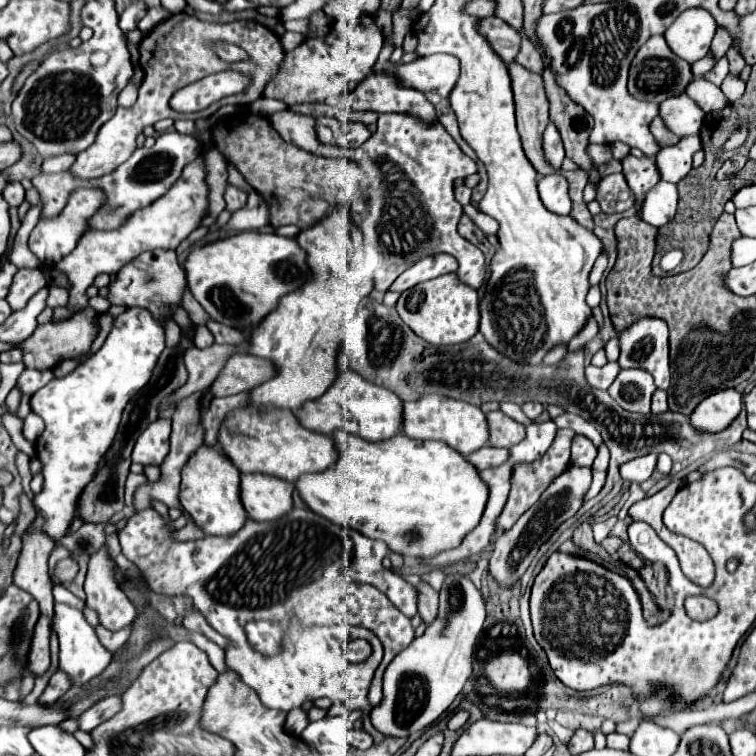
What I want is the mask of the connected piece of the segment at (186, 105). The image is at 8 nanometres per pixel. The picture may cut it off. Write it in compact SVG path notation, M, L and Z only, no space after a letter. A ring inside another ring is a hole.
M218 72L182 88L172 96L170 104L178 112L198 112L208 108L214 100L240 92L246 88L246 84L248 76L242 76L238 72Z

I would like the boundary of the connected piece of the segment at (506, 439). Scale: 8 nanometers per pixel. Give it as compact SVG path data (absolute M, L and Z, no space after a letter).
M490 412L486 414L488 420L488 432L490 432L490 444L496 448L510 448L512 444L518 444L524 440L524 426L506 416L504 412Z

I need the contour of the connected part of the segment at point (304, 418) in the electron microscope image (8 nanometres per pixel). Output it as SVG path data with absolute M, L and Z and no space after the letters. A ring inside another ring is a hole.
M346 370L338 374L338 378L332 382L332 388L328 388L324 396L296 408L294 416L300 424L304 424L304 428L312 432L332 436L332 432L344 428L370 442L376 442L392 438L394 434L400 432L400 408L402 400L392 390L364 380L358 372Z

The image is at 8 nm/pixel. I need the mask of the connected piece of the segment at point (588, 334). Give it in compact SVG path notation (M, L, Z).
M590 316L590 320L586 322L586 326L568 342L568 350L572 350L572 348L582 348L582 346L588 344L596 334L598 334L598 322L596 322L594 316Z

